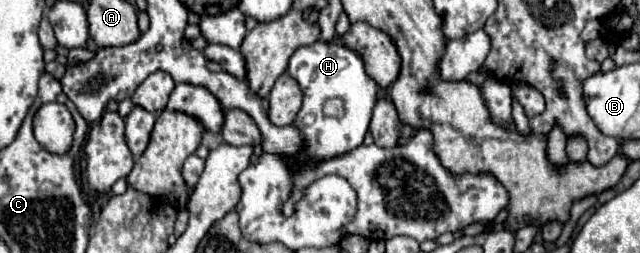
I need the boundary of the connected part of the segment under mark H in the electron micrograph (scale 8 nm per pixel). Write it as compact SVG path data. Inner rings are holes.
M317 40L309 46L301 46L289 60L287 72L299 82L305 98L297 114L295 126L305 132L305 150L301 160L329 158L329 154L343 154L363 142L369 128L369 120L377 102L377 84L367 76L363 60L341 42ZM329 98L343 98L343 118L323 114L323 104Z

